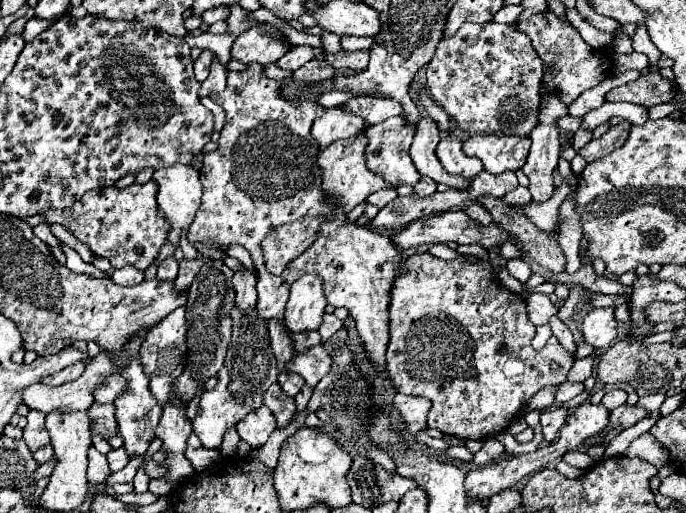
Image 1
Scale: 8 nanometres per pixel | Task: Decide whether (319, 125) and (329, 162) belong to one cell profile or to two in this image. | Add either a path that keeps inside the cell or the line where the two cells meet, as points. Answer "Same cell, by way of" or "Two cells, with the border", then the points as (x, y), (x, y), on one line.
Two cells, with the border (319, 150), (326, 149), (328, 145), (334, 144), (334, 141), (349, 140), (349, 138), (358, 136), (365, 126)

